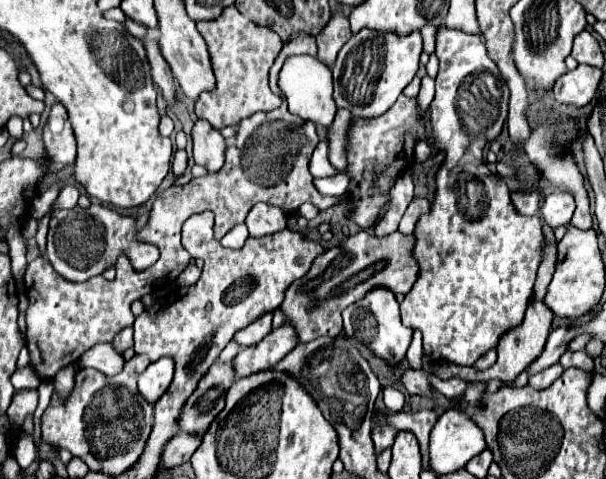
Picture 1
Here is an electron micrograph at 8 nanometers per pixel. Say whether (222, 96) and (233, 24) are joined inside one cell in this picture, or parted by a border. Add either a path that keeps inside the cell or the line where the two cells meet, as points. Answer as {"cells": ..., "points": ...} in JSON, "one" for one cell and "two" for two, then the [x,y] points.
{"cells":"one","points":[[231,70]]}

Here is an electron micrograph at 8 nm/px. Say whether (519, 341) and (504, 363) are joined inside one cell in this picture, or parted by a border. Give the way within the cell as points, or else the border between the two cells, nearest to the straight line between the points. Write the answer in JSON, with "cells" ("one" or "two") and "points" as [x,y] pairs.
{"cells":"one","points":[[518,360]]}

